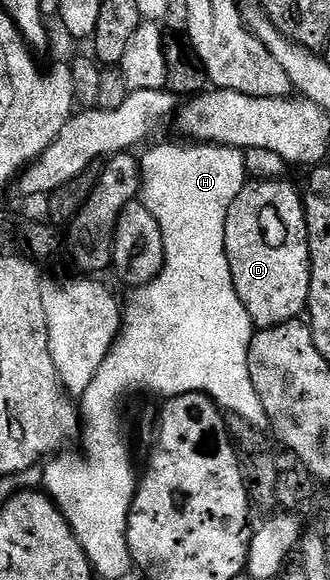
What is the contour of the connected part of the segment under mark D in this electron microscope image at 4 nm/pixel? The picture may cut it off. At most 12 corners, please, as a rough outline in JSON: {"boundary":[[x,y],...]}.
{"boundary":[[288,178],[227,209],[227,265],[257,329],[301,319],[311,265]]}

